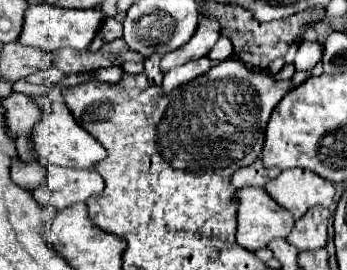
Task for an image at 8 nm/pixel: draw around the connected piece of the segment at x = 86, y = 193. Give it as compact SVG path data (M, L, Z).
M48 165L46 183L32 195L40 207L54 207L56 211L62 211L74 203L86 203L88 197L100 195L102 191L104 179L98 175L98 171Z

